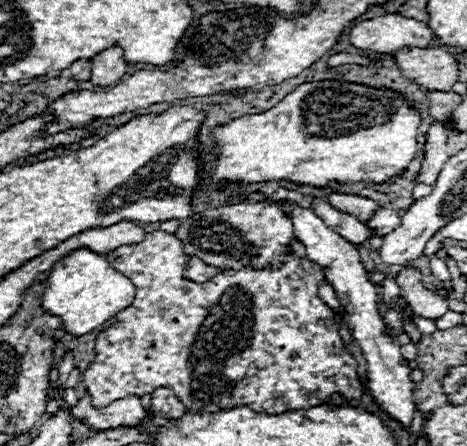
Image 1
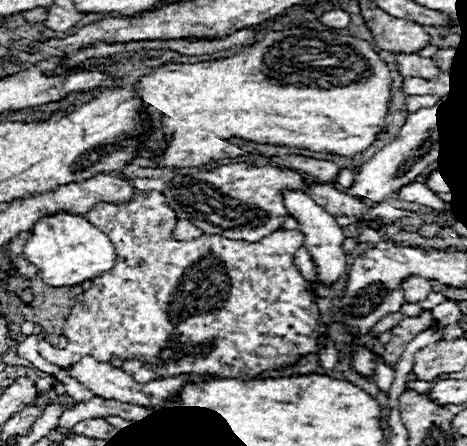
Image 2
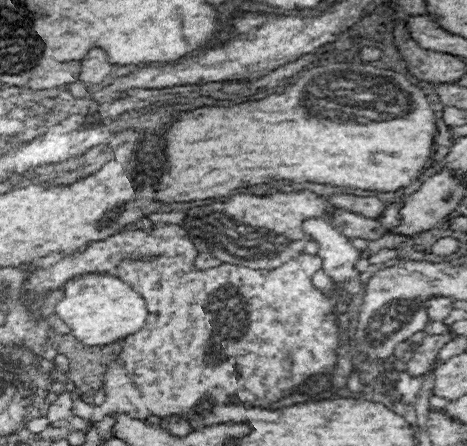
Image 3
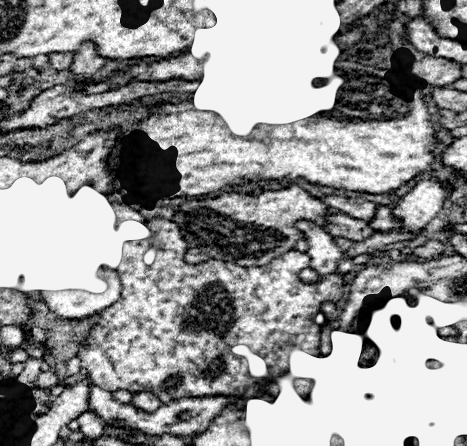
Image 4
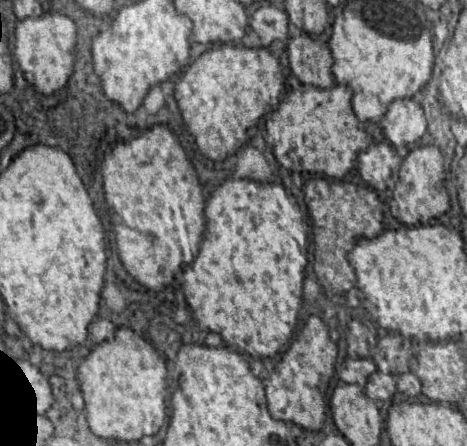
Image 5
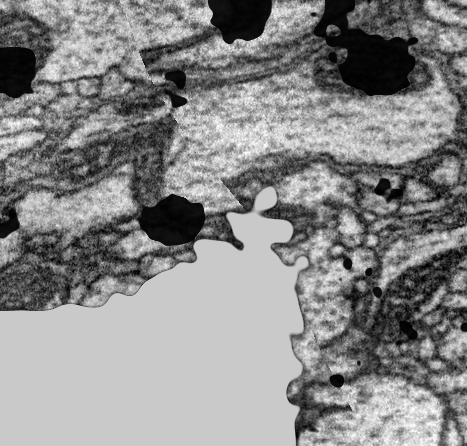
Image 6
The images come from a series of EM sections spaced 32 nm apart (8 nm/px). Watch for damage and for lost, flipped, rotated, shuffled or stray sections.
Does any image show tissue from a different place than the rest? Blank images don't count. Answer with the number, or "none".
5

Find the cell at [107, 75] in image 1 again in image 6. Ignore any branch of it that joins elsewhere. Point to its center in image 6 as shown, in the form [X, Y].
[115, 85]

